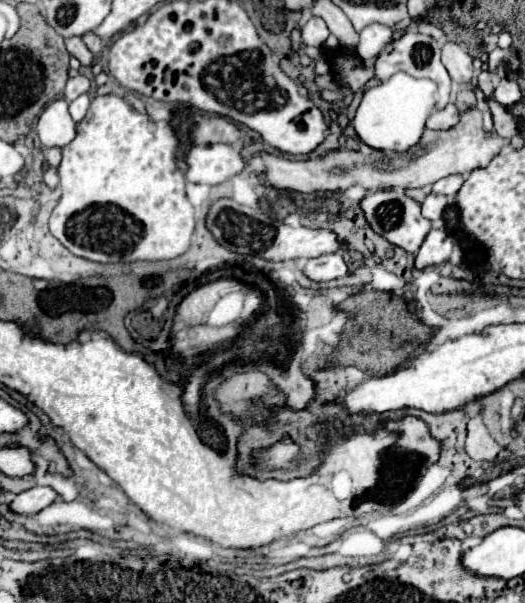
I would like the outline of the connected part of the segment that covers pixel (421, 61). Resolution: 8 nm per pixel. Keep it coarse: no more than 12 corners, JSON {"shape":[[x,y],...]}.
{"shape":[[406,32],[376,56],[374,76],[398,70],[450,92],[450,76],[432,36]]}

